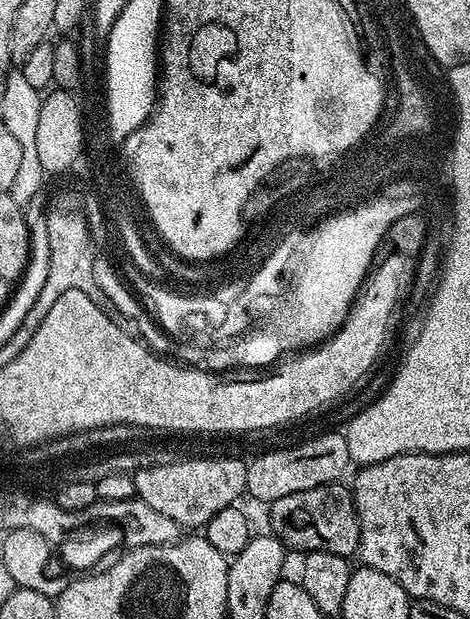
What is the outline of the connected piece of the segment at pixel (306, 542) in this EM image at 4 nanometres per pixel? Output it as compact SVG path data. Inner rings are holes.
M347 483L323 484L314 490L302 490L298 494L286 494L286 498L271 501L268 520L272 523L271 535L277 536L285 549L297 548L300 554L309 552L329 552L349 558L360 550L360 523L356 508L352 505L352 489Z

